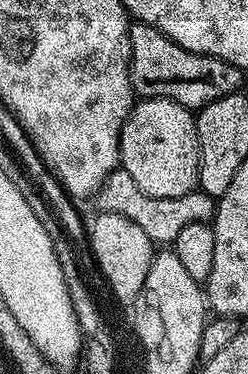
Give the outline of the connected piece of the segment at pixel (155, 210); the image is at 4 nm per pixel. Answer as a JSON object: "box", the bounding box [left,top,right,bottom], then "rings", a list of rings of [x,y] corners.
{"box":[96,168,216,244],"rings":[[[121,168],[113,170],[106,177],[106,183],[97,192],[96,201],[99,211],[124,216],[132,220],[132,224],[140,224],[140,228],[144,228],[144,236],[148,236],[155,244],[172,244],[176,235],[188,224],[210,222],[216,209],[215,199],[208,197],[198,188],[184,196],[148,196],[148,192],[144,192],[144,188],[140,188],[140,184],[136,184],[136,180],[132,180],[132,176],[128,176],[128,172]]]}

